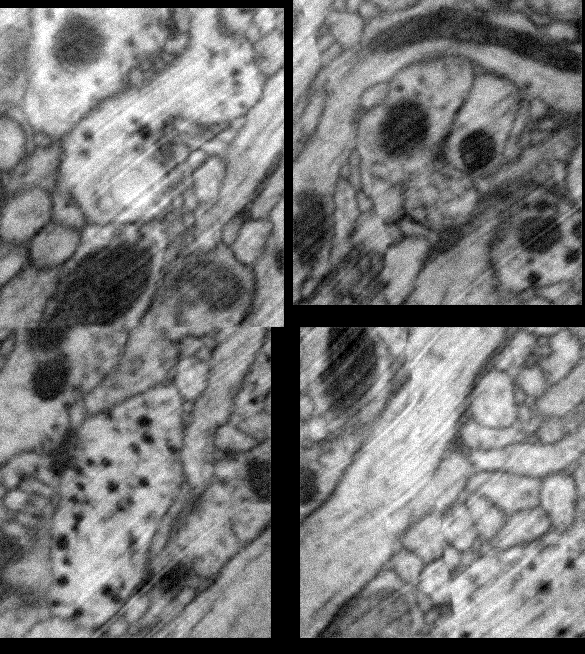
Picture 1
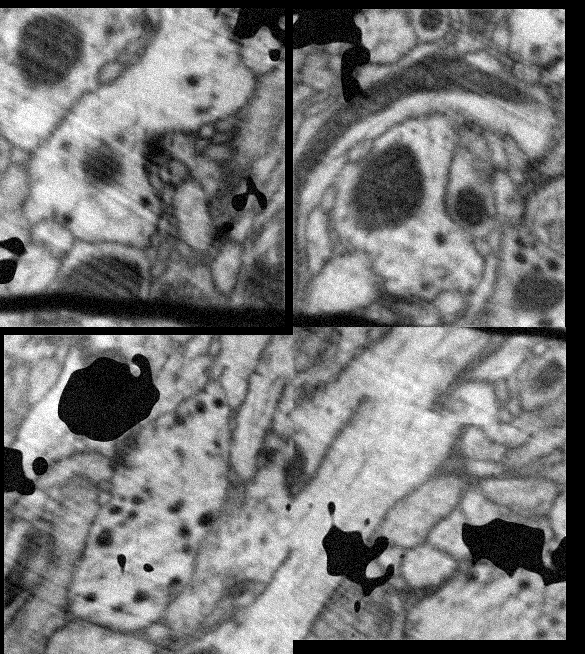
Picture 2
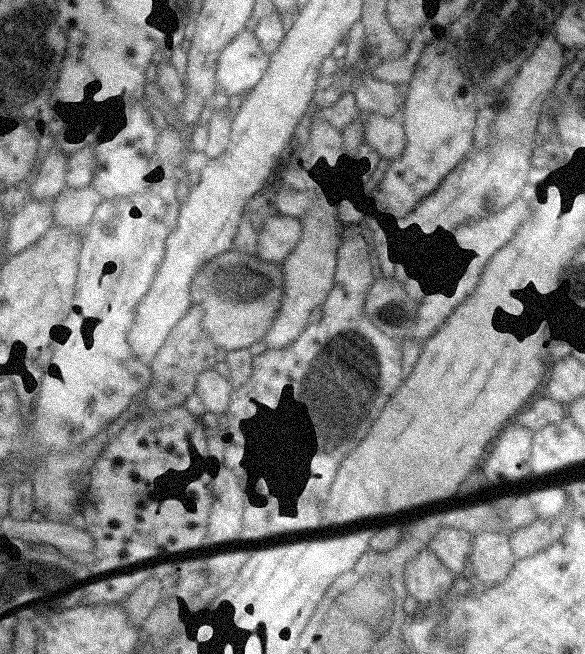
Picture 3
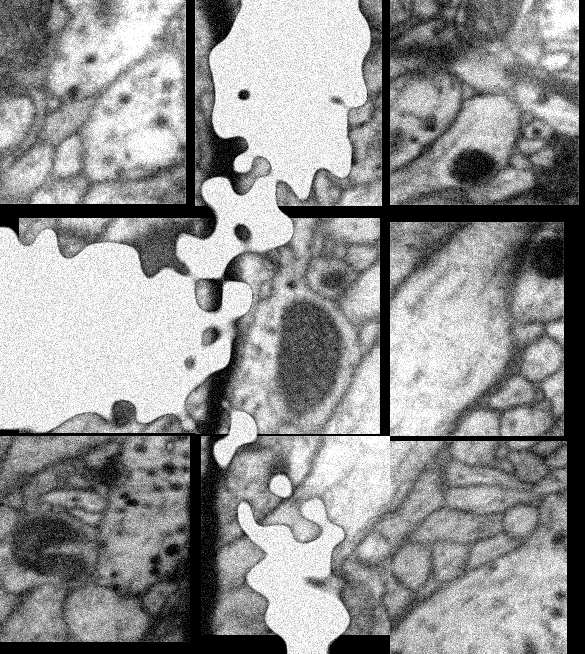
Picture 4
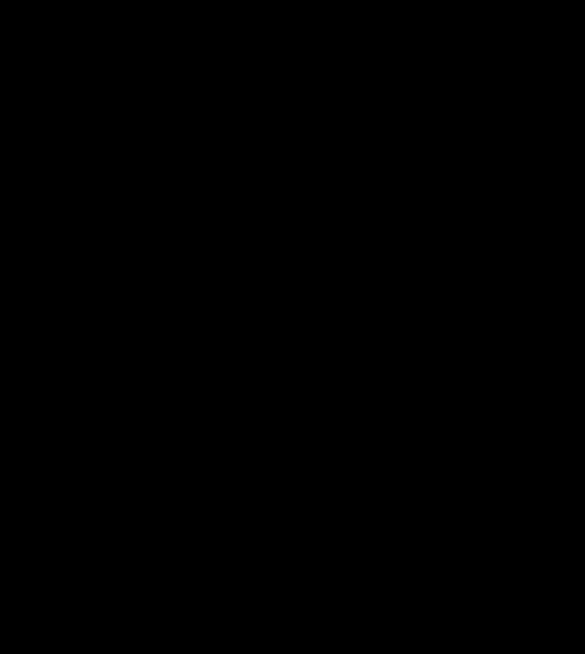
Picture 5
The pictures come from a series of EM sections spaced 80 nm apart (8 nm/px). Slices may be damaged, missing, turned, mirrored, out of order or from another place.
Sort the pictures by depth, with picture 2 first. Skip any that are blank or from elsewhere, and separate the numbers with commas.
2, 1, 4, 3

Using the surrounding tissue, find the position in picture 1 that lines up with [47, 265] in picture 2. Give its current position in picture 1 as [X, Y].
[57, 250]

